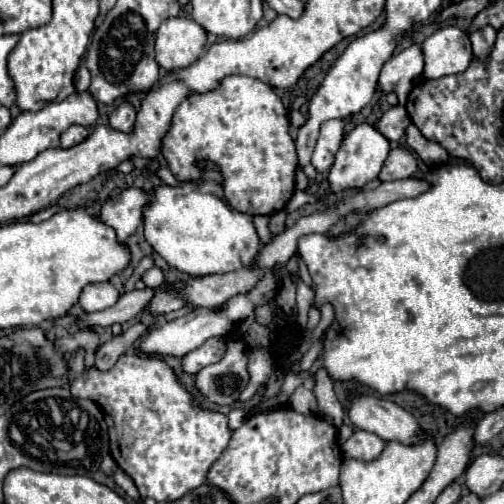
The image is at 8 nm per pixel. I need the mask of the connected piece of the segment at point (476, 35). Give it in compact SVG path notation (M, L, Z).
M486 25L482 29L475 31L470 35L470 41L472 41L472 51L478 59L486 61L492 47L494 47L495 39L497 35L497 30L495 30L490 25Z

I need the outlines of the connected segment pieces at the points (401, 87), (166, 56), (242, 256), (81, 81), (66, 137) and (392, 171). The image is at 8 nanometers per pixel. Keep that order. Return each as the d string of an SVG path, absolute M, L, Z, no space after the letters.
M412 45L384 63L378 85L384 93L396 91L400 105L406 105L408 93L412 89L412 79L422 75L422 71L424 71L422 49L418 45Z
M184 15L166 21L156 31L156 61L166 71L180 71L202 55L206 31Z
M206 165L206 175L200 179L202 183L182 183L178 187L156 187L154 201L144 207L144 235L152 249L164 257L164 261L192 277L216 275L226 271L238 271L240 267L250 267L254 263L254 255L260 251L260 239L254 227L254 219L250 215L234 211L222 197L222 189L218 185L220 173L214 165Z
M80 65L78 71L76 71L76 75L74 75L74 87L76 87L76 93L86 91L88 85L90 85L90 73L88 73L88 69L86 69L84 65Z
M72 125L72 127L68 127L68 129L62 133L60 145L62 145L62 149L68 149L68 147L74 147L74 145L82 143L86 137L88 137L88 129L86 129L86 127L82 127L82 125Z
M396 147L390 151L382 171L380 179L382 181L396 181L396 179L406 179L416 175L418 171L418 161L416 157L406 149L406 147Z

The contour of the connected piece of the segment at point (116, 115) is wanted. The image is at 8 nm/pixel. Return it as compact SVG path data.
M122 103L110 115L110 127L114 127L116 131L130 131L130 127L134 127L134 115L134 107L130 103Z

